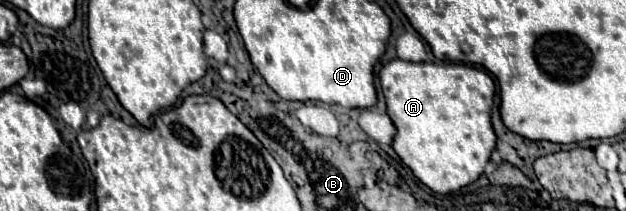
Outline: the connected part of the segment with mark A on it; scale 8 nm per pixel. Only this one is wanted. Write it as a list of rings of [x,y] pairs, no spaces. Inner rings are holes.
[[[393,59],[379,71],[387,101],[387,115],[397,127],[393,149],[413,175],[433,193],[447,195],[473,183],[485,169],[495,149],[491,105],[493,79],[463,63],[414,63]]]

